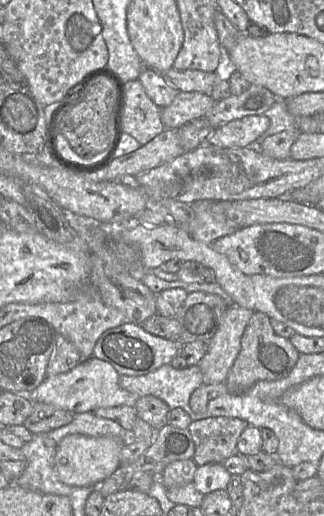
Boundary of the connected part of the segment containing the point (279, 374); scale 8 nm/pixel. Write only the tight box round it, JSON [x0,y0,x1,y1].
[226,312,300,394]

